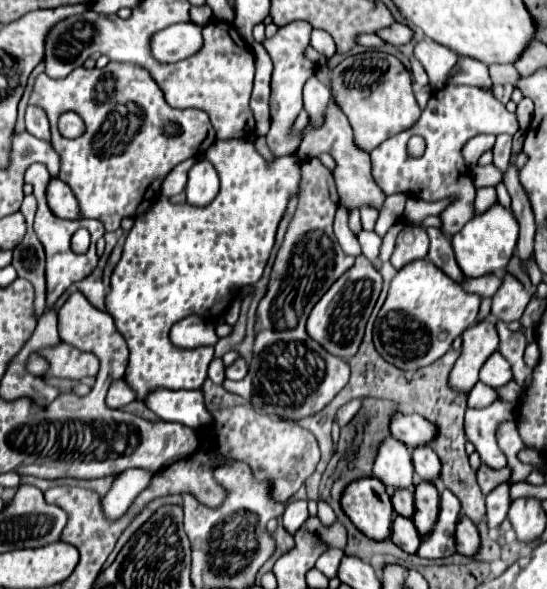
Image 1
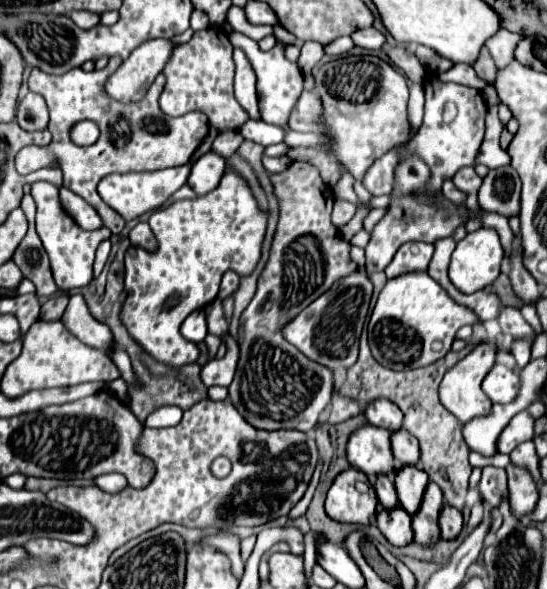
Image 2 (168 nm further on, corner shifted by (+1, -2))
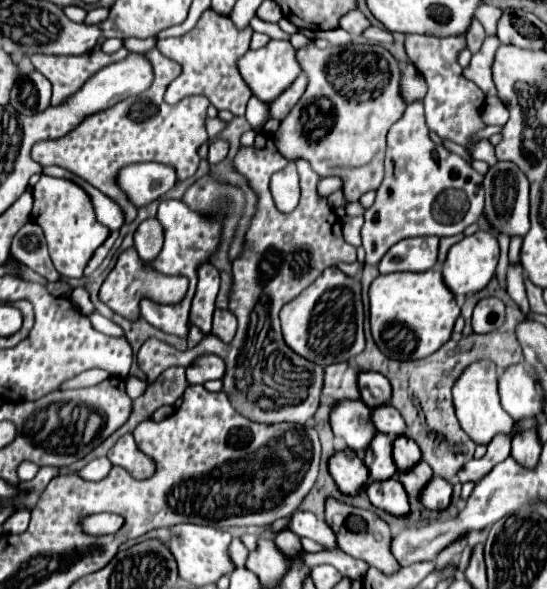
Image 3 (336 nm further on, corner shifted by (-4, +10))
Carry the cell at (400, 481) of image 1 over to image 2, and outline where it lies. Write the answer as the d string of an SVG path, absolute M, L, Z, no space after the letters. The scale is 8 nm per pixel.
M363 424L357 432L351 432L347 444L349 464L369 476L375 482L377 474L389 474L393 478L395 464L389 444L389 430L373 424Z

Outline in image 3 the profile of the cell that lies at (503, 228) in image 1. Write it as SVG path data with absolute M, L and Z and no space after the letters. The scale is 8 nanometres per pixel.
M478 230L476 234L462 238L460 242L456 242L450 248L448 258L446 258L444 266L442 266L442 276L444 276L446 286L452 288L454 294L468 294L468 292L482 290L490 282L490 278L494 276L494 272L496 272L498 254L500 254L498 240L490 232Z

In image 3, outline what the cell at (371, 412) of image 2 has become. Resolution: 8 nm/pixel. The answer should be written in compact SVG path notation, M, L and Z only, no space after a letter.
M360 372L358 376L358 386L360 394L366 406L378 408L382 404L388 404L392 398L392 386L386 376L378 372Z

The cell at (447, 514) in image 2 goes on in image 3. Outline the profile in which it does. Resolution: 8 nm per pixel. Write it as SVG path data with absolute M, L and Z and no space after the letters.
M434 476L434 480L426 486L426 492L422 492L422 504L428 510L442 512L450 506L452 500L452 484Z

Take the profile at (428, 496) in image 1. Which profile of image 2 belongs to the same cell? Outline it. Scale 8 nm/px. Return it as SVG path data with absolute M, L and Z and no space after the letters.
M399 466L397 468L397 472L395 472L397 498L399 498L399 504L409 514L417 512L427 482L429 482L427 474L417 466Z

